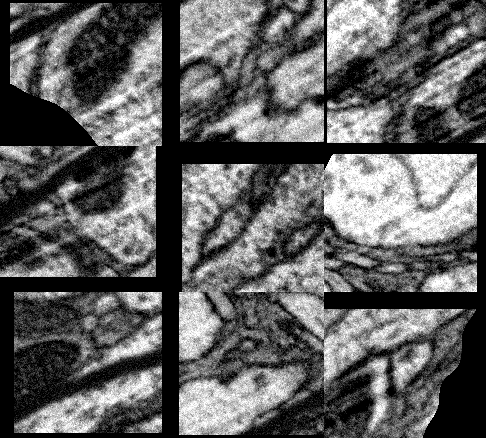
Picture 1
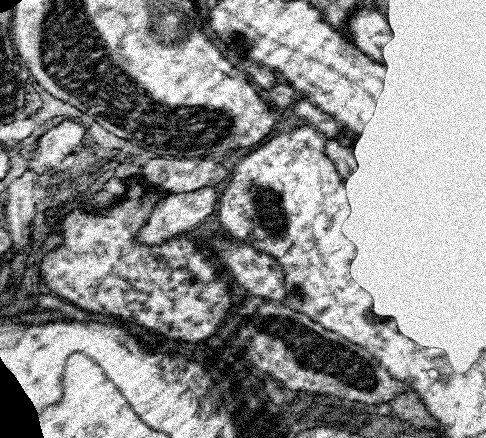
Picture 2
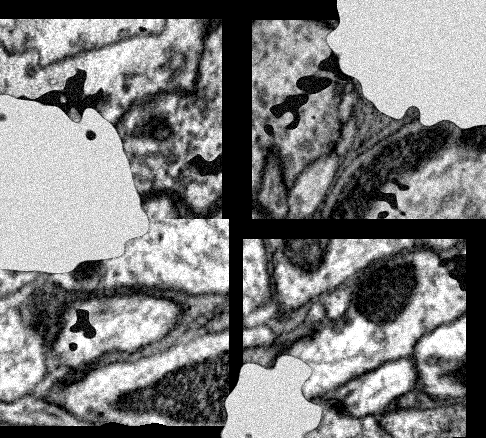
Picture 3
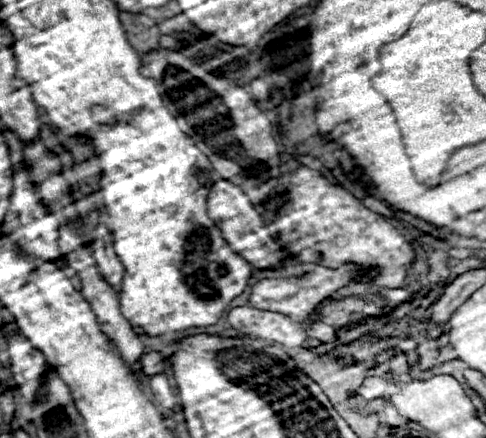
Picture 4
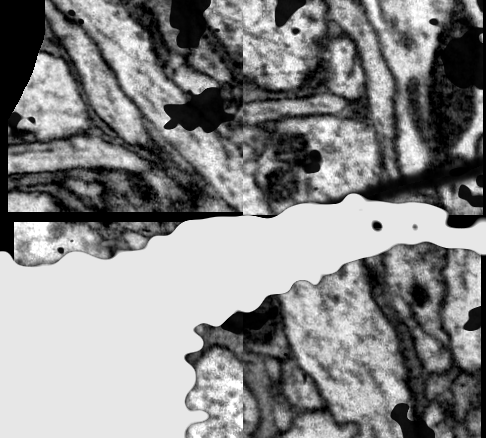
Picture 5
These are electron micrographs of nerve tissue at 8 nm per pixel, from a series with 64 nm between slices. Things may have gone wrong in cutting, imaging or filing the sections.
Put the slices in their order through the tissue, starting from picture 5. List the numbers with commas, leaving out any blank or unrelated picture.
5, 1, 4, 2, 3

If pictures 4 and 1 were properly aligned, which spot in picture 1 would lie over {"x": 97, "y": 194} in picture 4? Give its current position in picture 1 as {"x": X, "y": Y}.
{"x": 254, "y": 183}

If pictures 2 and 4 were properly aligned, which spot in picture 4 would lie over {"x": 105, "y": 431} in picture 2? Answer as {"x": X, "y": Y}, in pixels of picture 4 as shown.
{"x": 429, "y": 113}

